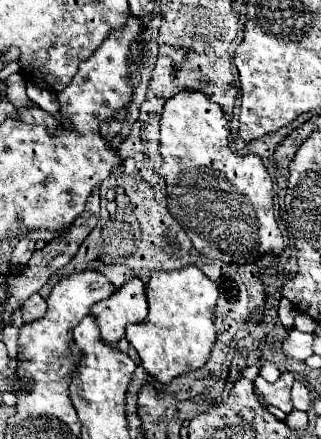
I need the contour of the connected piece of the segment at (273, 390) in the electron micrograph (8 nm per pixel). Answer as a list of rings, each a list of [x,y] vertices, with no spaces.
[[[285,371],[281,373],[281,377],[275,381],[275,383],[267,383],[261,375],[255,379],[255,389],[259,391],[259,395],[269,403],[269,405],[275,405],[279,407],[281,411],[285,413],[291,413],[293,411],[293,405],[291,405],[291,399],[289,399],[289,391],[291,391],[291,385],[293,385],[295,377],[293,373]]]

